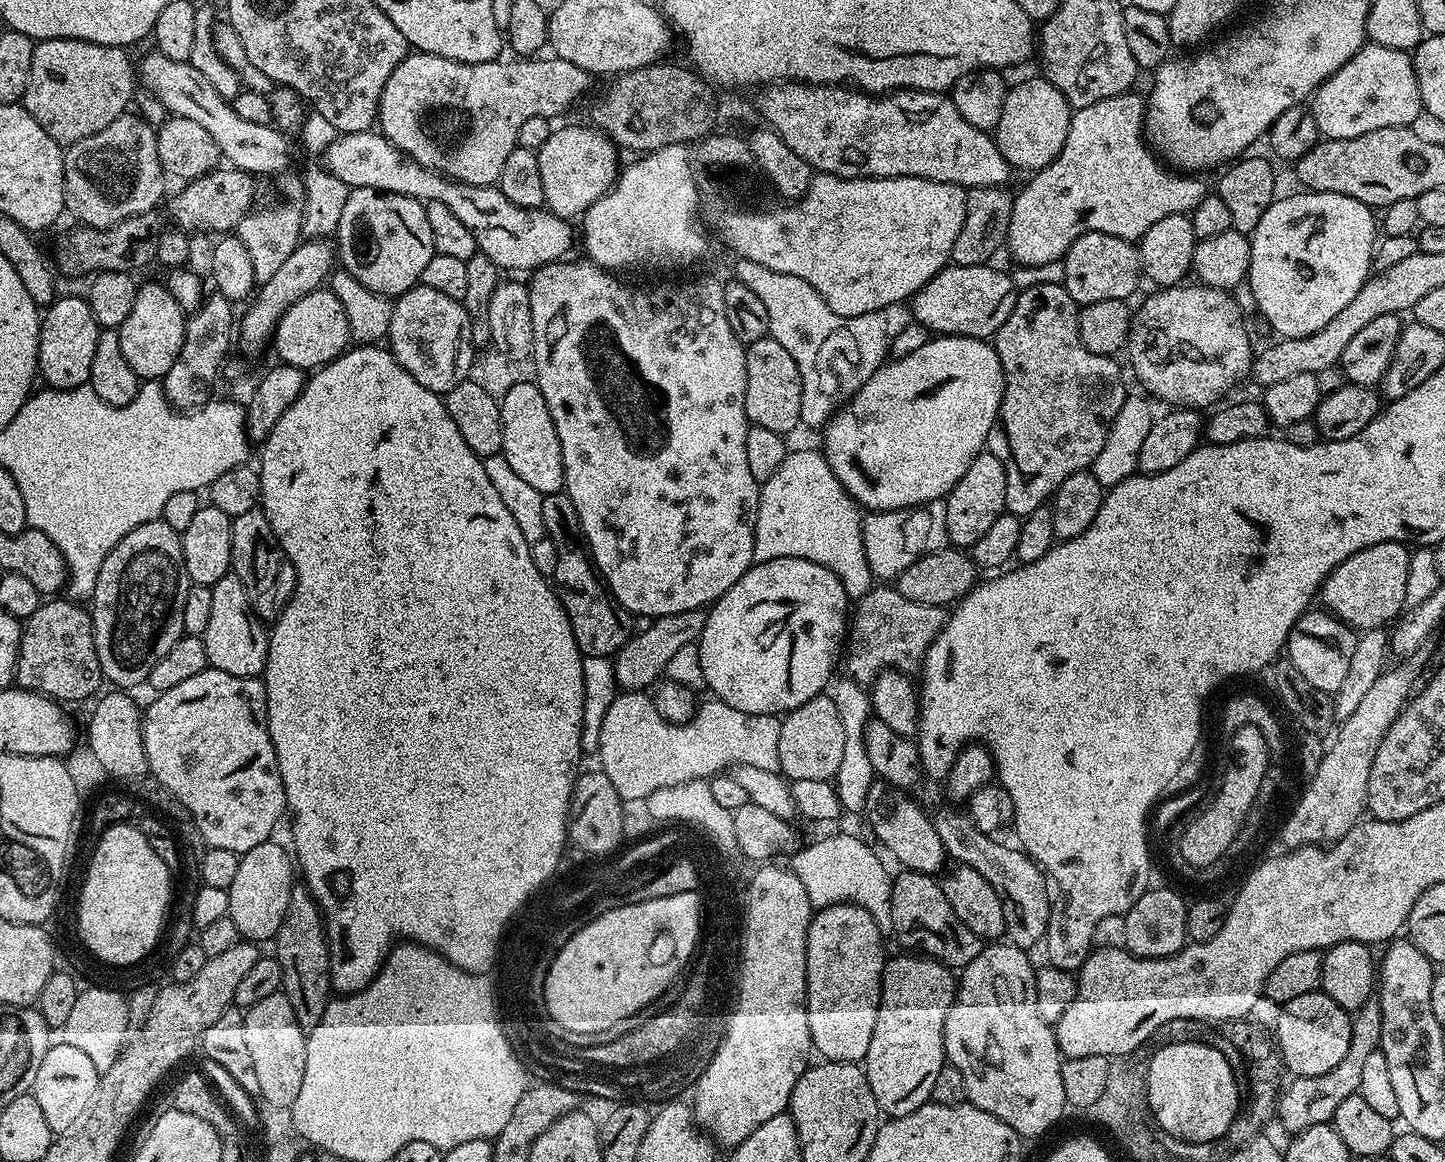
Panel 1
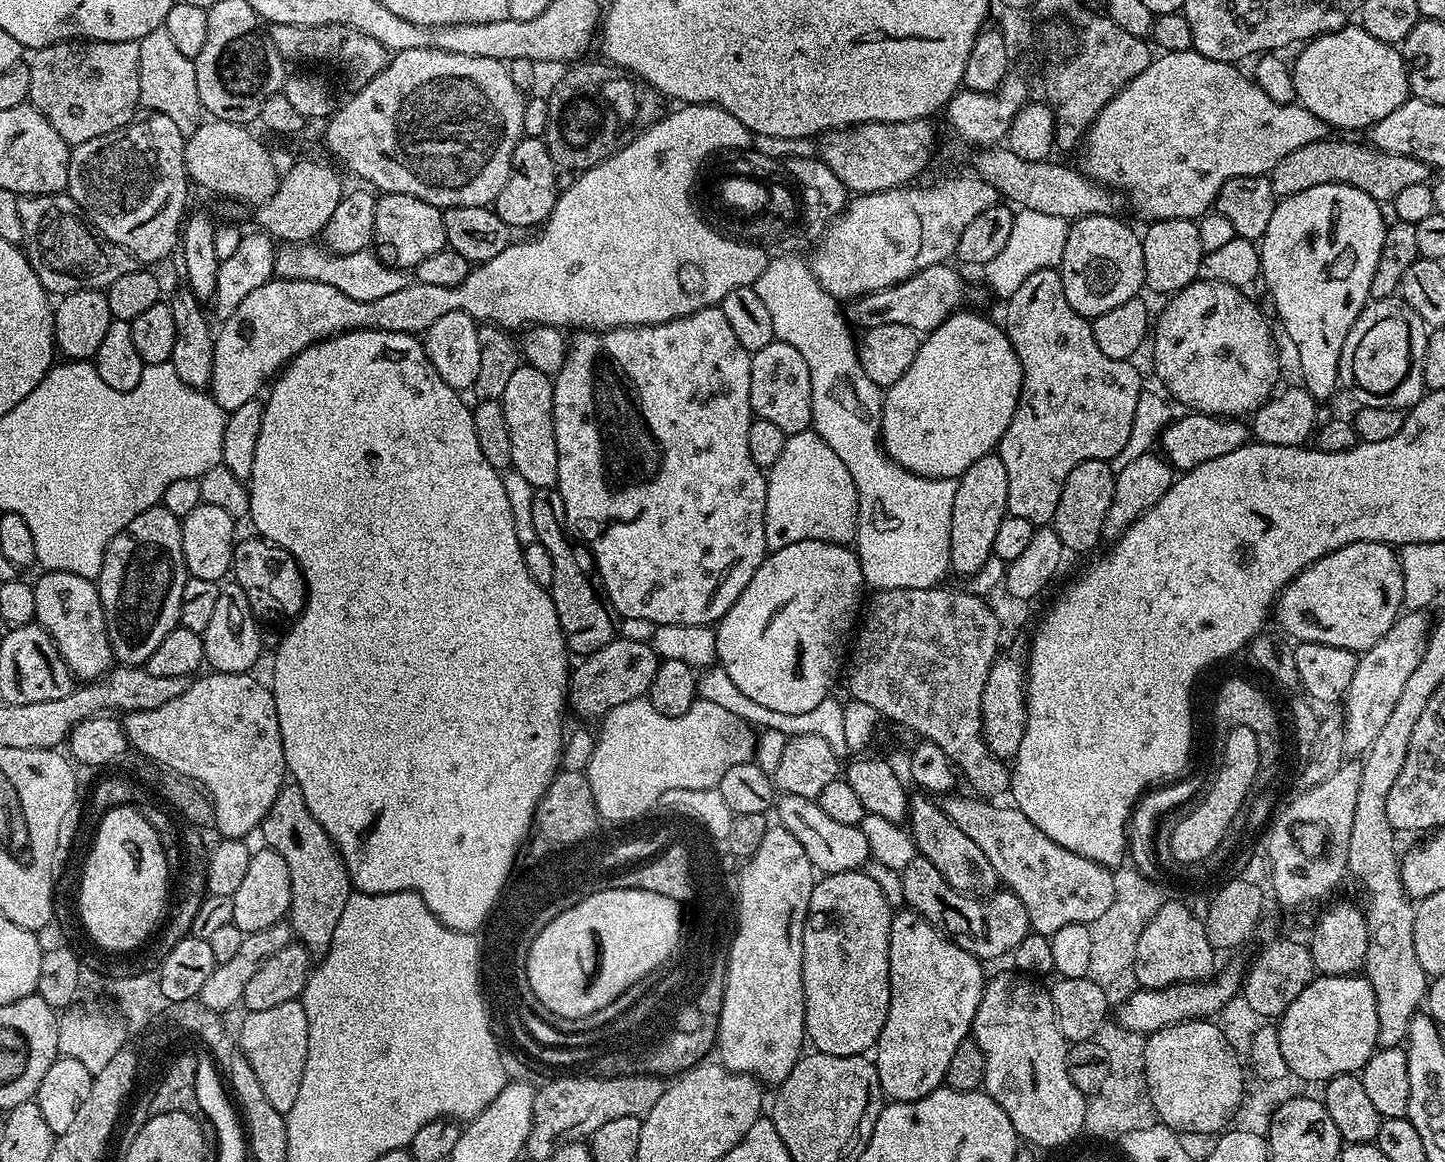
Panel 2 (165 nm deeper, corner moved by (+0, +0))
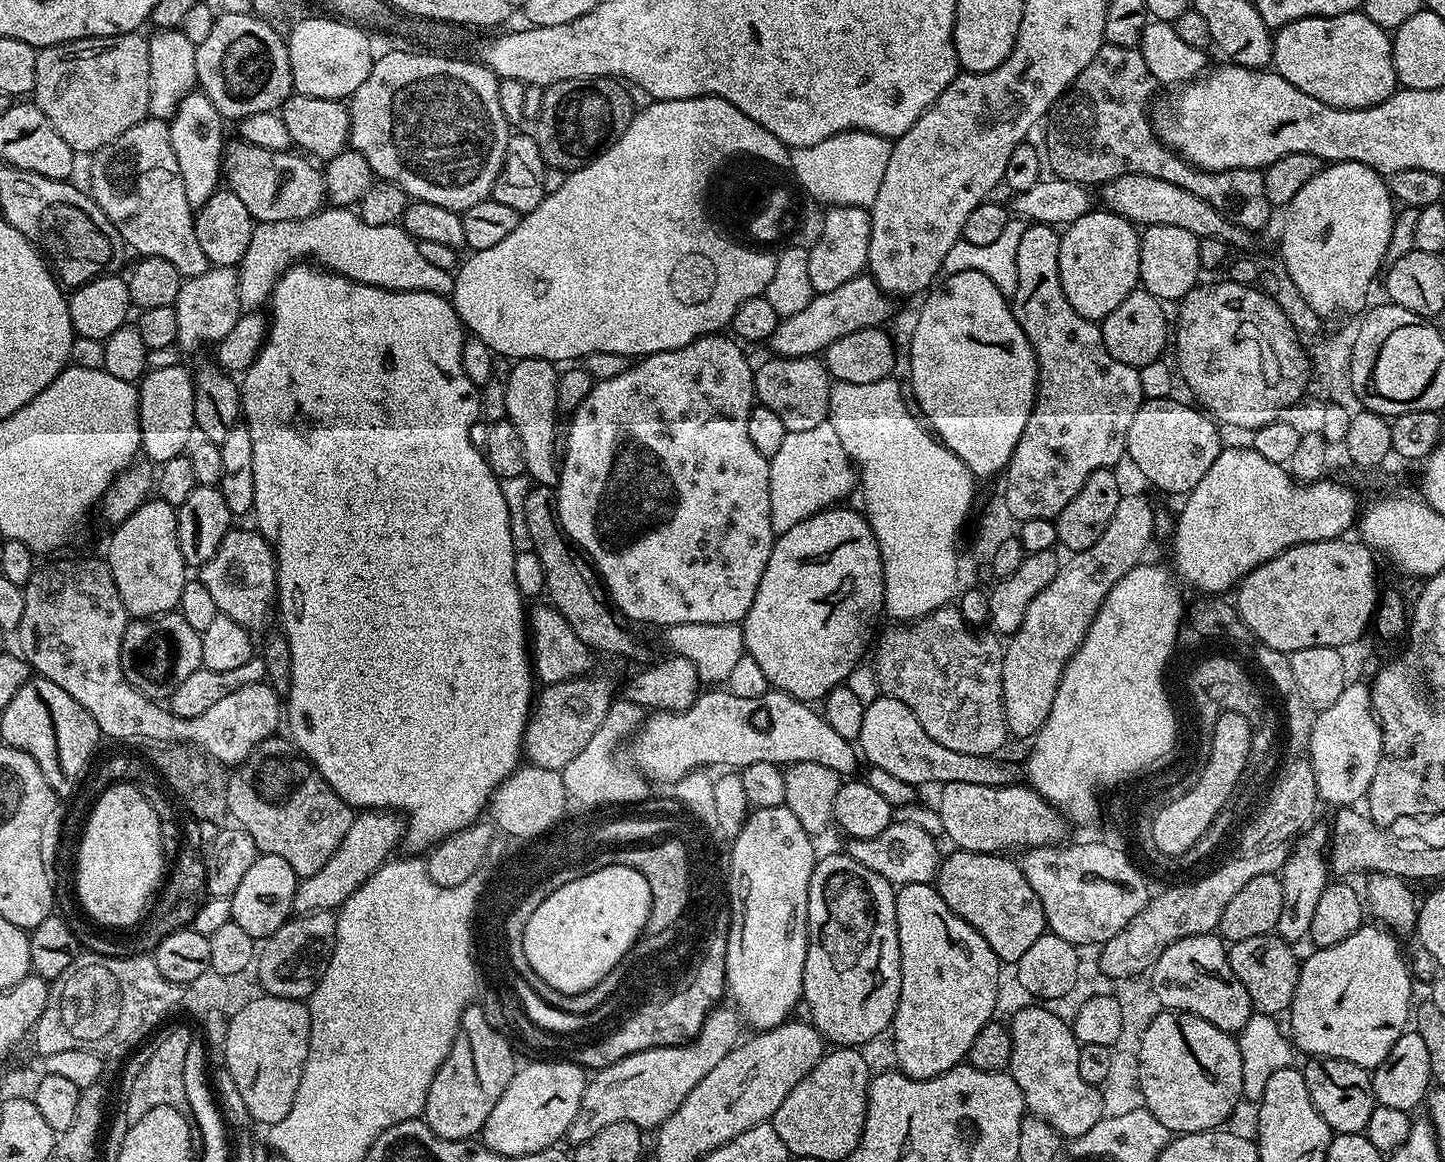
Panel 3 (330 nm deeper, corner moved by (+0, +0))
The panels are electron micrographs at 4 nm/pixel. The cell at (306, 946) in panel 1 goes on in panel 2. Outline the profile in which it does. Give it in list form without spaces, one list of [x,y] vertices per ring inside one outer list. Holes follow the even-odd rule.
[[[285,786],[278,798],[274,798],[274,806],[270,806],[262,825],[263,832],[263,843],[282,854],[282,858],[286,858],[286,867],[290,870],[290,906],[286,920],[292,926],[292,935],[313,957],[323,957],[330,946],[330,938],[334,938],[334,926],[338,926],[338,918],[342,918],[342,910],[354,891],[344,859],[340,857],[340,851],[336,849],[335,842],[329,838],[326,830],[318,826],[318,818],[310,814],[306,798],[302,798],[302,790],[295,786]]]

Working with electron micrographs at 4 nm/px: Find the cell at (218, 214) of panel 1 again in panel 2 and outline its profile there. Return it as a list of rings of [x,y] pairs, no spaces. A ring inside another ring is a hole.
[[[300,160],[288,173],[279,177],[276,192],[269,200],[263,201],[256,212],[256,220],[261,229],[273,240],[299,246],[312,242],[323,233],[326,222],[338,210],[338,202],[346,191],[340,185],[340,176],[328,164],[320,160]]]

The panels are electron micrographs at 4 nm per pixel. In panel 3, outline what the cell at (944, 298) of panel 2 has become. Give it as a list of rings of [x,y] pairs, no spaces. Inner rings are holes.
[[[855,276],[835,290],[813,295],[810,303],[798,310],[798,314],[783,317],[772,335],[771,351],[778,356],[816,356],[823,353],[830,342],[838,342],[842,334],[887,325],[887,320],[892,316],[892,304],[893,297],[878,287],[871,276]]]

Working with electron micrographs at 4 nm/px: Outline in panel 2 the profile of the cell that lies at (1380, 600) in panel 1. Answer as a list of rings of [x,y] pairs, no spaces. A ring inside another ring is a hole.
[[[1354,542],[1350,546],[1342,546],[1342,550],[1318,558],[1306,570],[1297,574],[1280,591],[1274,605],[1274,620],[1289,632],[1287,635],[1293,641],[1302,644],[1318,642],[1361,654],[1374,646],[1400,616],[1405,607],[1403,580],[1403,566],[1393,545],[1382,542]]]

